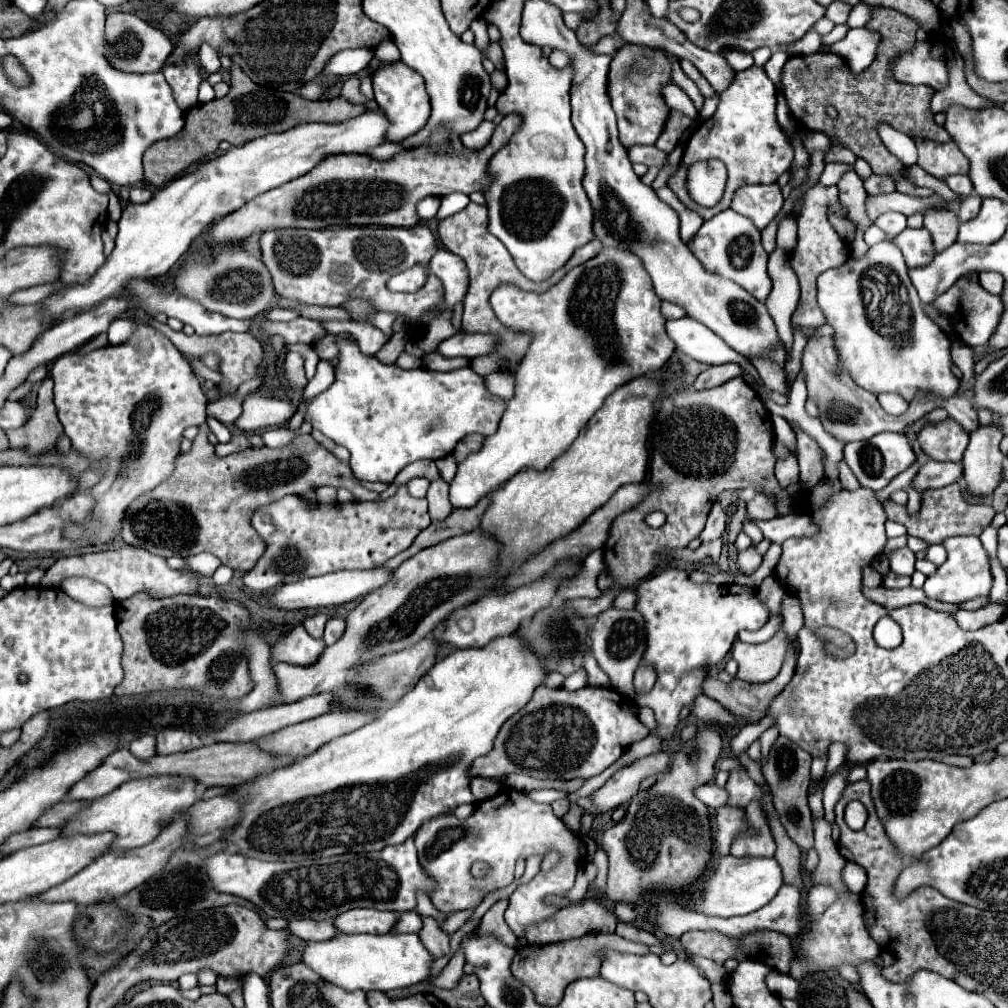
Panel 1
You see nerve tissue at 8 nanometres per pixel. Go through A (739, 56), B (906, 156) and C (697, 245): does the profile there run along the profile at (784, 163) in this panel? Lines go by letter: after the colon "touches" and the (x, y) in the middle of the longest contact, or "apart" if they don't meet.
A: touches (745, 68)
B: apart
C: touches (716, 214)

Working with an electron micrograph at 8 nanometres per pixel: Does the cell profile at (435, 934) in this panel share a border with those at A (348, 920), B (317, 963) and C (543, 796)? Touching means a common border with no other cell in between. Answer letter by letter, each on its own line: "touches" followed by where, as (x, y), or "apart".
A: apart
B: touches (424, 947)
C: apart

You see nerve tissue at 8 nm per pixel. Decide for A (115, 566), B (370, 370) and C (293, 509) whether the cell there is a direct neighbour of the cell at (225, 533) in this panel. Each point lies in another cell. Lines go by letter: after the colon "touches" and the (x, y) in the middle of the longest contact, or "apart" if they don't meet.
A: touches (145, 548)
B: touches (352, 471)
C: touches (258, 532)

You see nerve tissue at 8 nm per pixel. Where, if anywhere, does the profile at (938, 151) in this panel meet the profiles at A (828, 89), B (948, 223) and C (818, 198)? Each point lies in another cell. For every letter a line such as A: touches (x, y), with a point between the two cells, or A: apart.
A: touches (931, 139)
B: apart
C: apart

